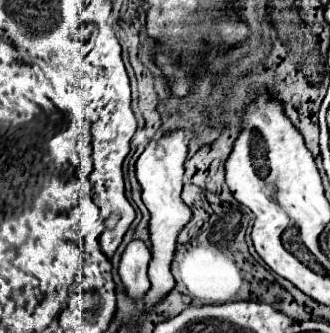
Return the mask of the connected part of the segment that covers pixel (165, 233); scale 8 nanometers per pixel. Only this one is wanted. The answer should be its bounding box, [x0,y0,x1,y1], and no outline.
[137,129,191,309]

